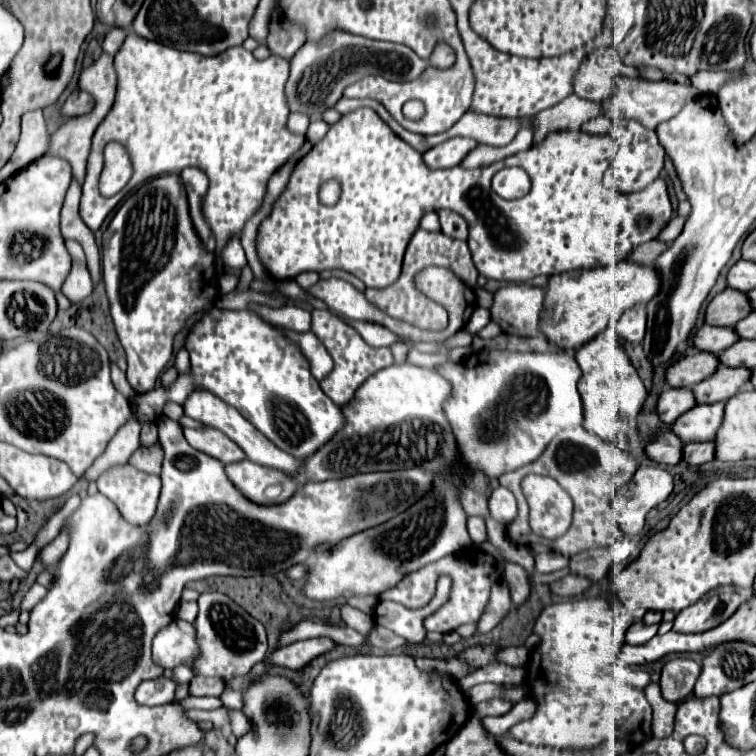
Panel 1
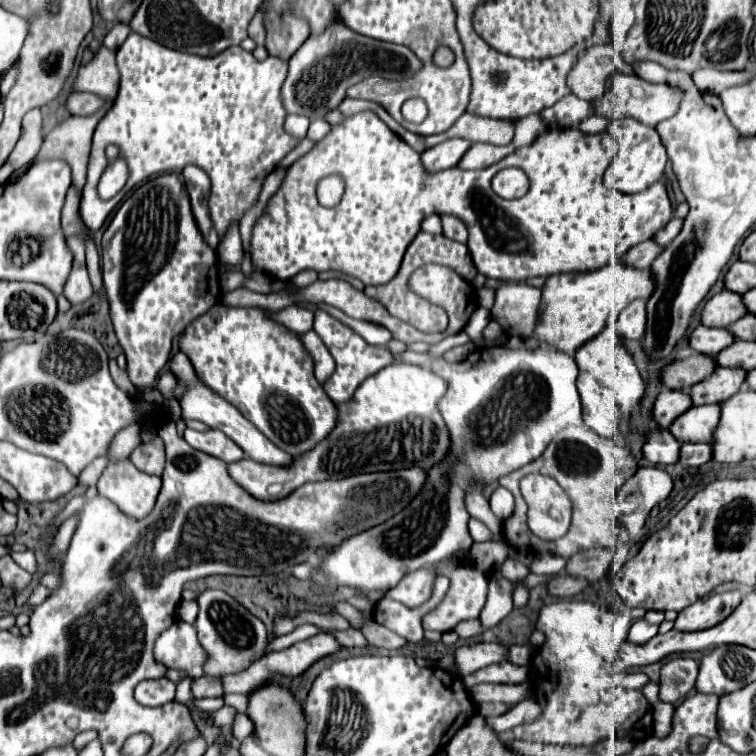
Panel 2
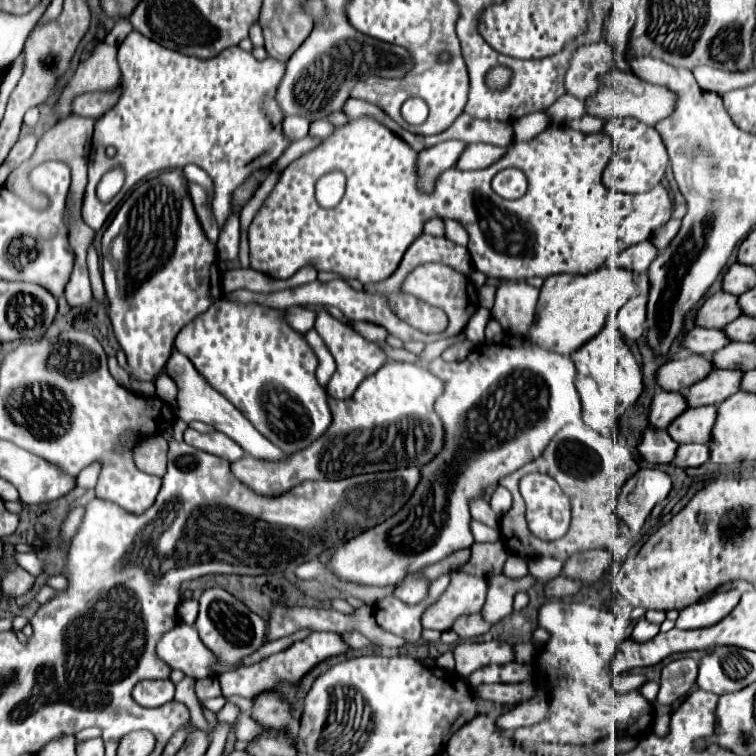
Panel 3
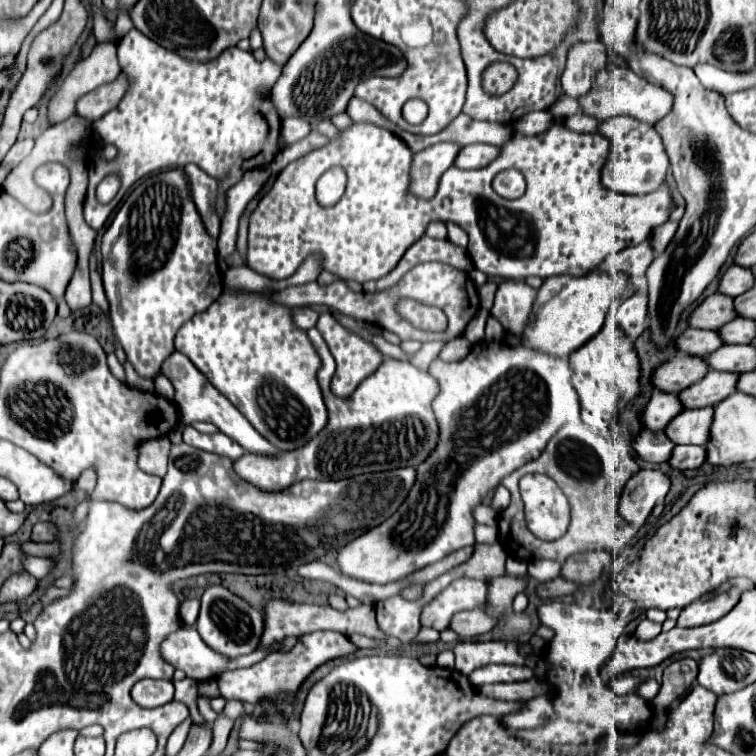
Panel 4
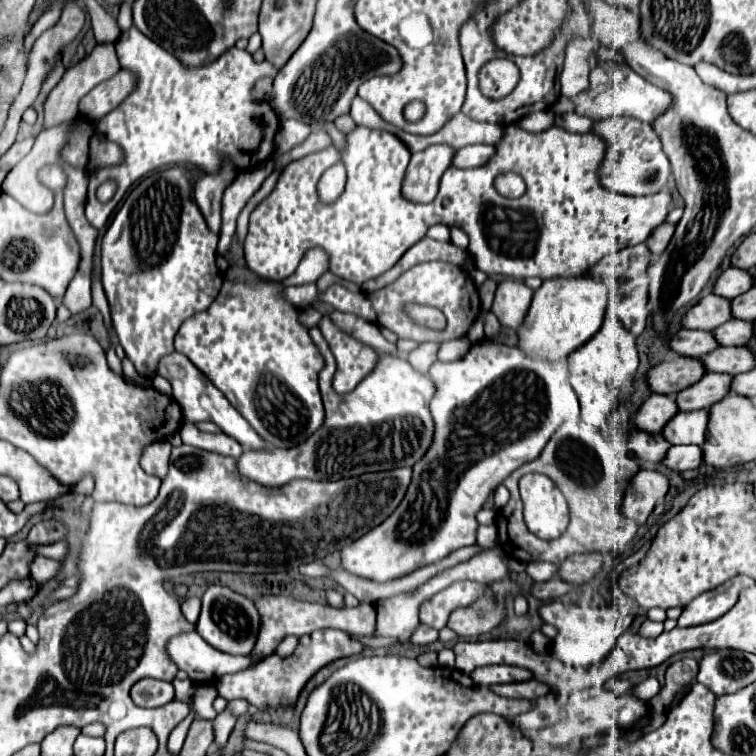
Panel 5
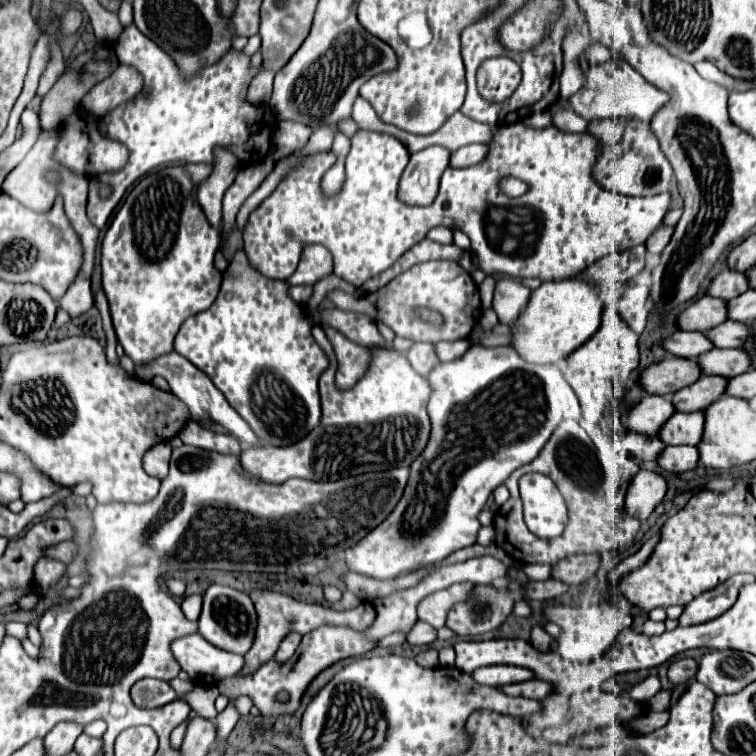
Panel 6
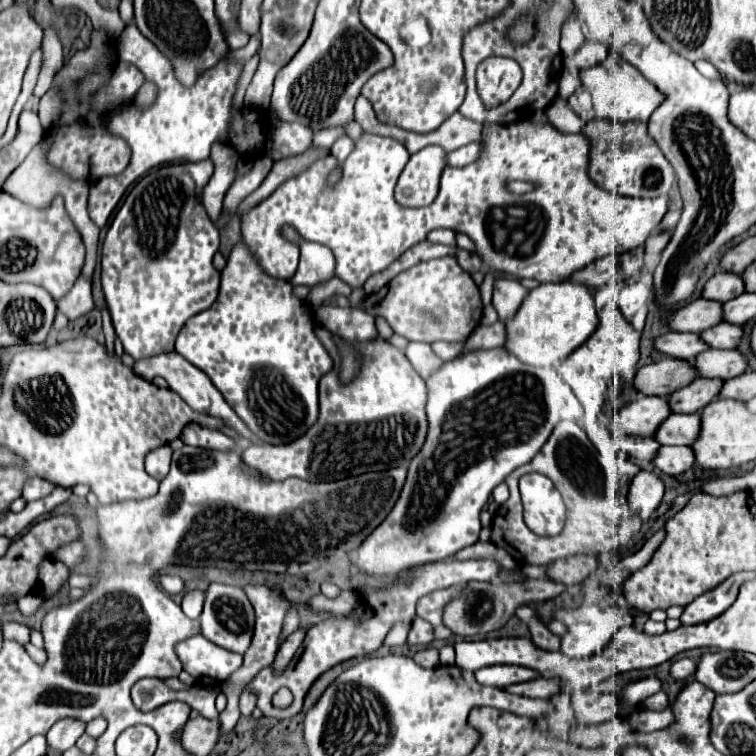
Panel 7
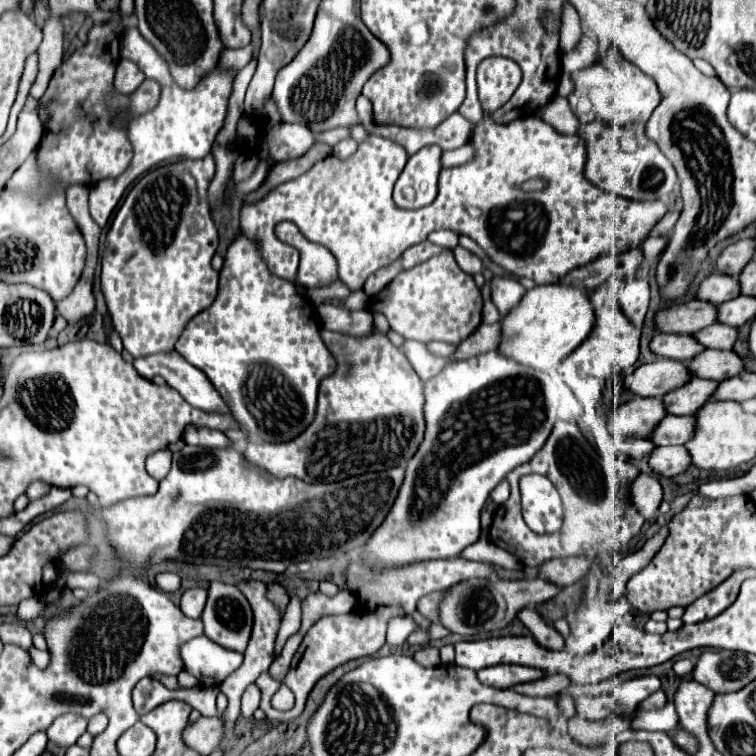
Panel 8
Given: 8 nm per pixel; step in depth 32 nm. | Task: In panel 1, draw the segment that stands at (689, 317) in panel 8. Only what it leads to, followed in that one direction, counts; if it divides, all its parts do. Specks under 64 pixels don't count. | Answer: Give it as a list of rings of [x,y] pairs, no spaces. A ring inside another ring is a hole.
[[[726,288],[706,308],[706,324],[712,326],[734,326],[748,314],[752,314],[750,298],[734,288]]]

